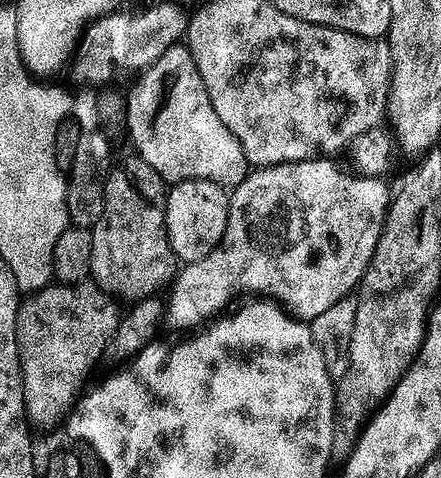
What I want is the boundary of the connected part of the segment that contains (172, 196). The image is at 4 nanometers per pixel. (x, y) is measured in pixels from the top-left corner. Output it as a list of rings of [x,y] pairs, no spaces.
[[[183,180],[180,184],[170,185],[167,194],[167,233],[171,248],[180,261],[190,262],[205,258],[205,254],[209,254],[209,250],[213,250],[219,245],[225,234],[228,199],[228,193],[222,184],[214,184],[208,180]]]

